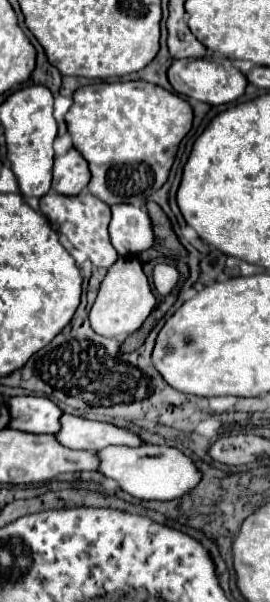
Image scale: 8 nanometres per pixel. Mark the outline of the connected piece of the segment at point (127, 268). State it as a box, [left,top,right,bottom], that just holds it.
[90,257,156,337]

